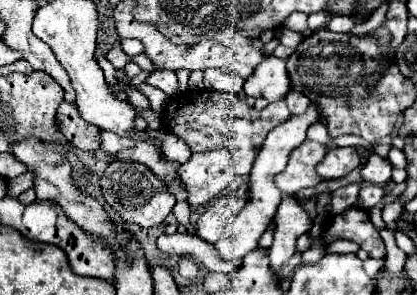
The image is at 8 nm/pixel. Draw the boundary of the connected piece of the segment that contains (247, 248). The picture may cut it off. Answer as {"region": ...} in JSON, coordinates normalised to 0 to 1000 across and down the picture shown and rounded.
{"region":[[[741,356],[736,383],[727,383],[727,390],[698,390],[683,417],[674,417],[669,431],[659,431],[640,458],[640,471],[635,471],[635,485],[631,485],[631,498],[626,498],[626,512],[621,512],[612,539],[607,573],[597,586],[597,668],[602,675],[597,675],[592,702],[540,769],[530,810],[516,824],[516,844],[520,844],[520,858],[525,858],[530,878],[540,878],[540,885],[583,878],[592,858],[602,858],[607,844],[616,844],[621,803],[635,790],[635,776],[640,776],[645,749],[655,742],[659,708],[664,708],[664,695],[669,695],[669,681],[679,668],[679,654],[655,620],[655,600],[669,580],[683,573],[683,553],[688,553],[693,519],[712,492],[722,492],[722,478],[731,478],[731,444],[755,410],[765,410],[765,383],[760,383],[755,356]]]}

